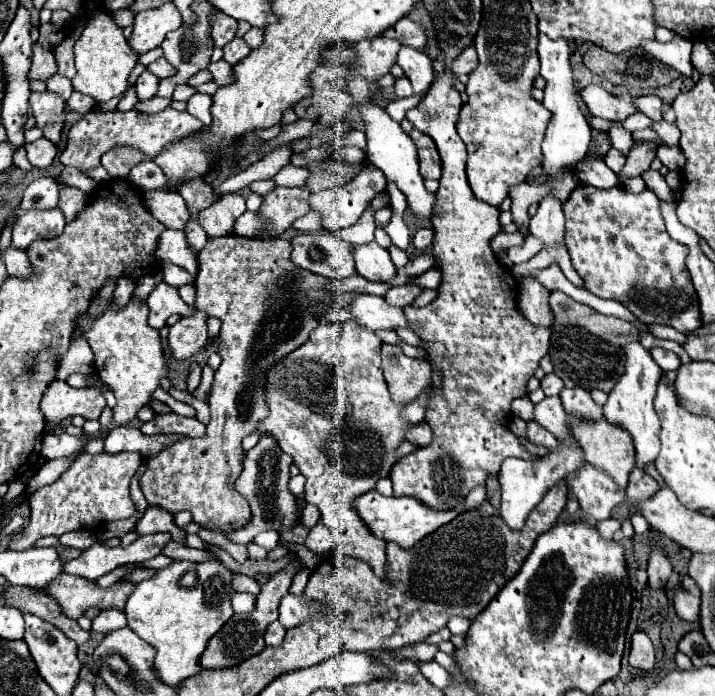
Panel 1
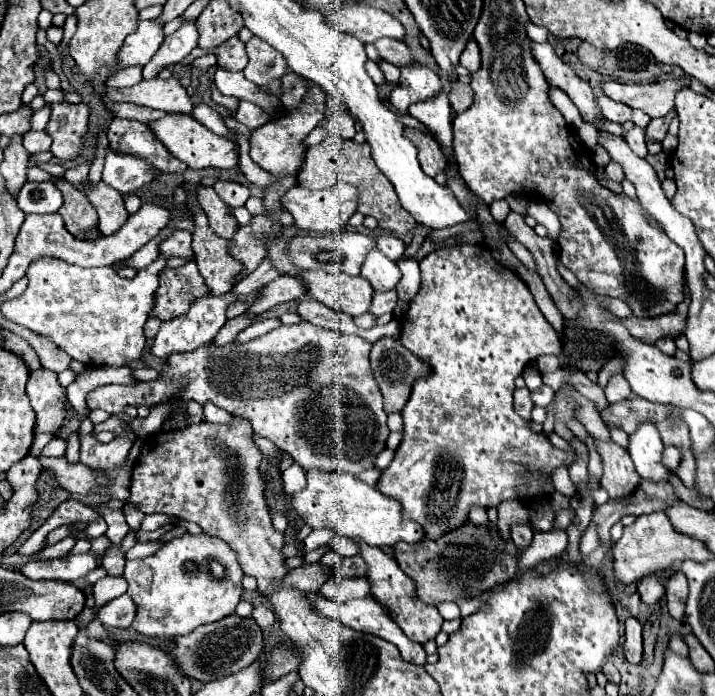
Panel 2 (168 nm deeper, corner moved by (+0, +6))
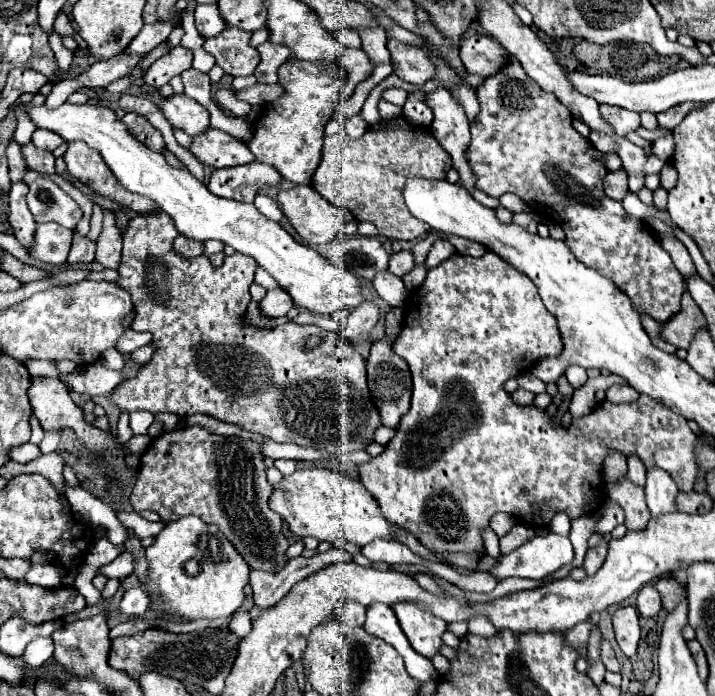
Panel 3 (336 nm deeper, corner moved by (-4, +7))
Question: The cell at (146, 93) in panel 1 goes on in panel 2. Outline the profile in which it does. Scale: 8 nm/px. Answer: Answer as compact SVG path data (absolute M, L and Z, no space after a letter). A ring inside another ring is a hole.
M184 23L174 35L166 37L162 47L156 51L152 61L144 65L144 79L154 79L158 71L166 65L176 65L180 59L184 59L194 47L198 45L198 29L196 23Z

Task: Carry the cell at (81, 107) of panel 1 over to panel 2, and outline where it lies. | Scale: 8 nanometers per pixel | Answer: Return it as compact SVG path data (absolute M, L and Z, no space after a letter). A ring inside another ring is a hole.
M178 77L170 79L150 79L140 81L134 87L126 89L108 89L104 87L106 95L112 101L128 101L134 105L144 105L150 109L160 109L164 113L184 113L190 115L194 109L194 103L186 89L178 83Z

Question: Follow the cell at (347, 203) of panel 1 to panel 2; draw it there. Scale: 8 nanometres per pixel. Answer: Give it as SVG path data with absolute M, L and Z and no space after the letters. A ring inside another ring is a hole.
M348 183L334 185L322 191L308 191L296 185L282 195L282 207L294 217L294 225L298 229L312 231L312 233L334 233L342 229L348 223L348 219L356 213L356 195L358 191Z

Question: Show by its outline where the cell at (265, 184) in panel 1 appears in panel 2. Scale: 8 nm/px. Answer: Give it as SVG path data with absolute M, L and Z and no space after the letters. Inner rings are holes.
M196 105L194 111L192 111L192 117L196 117L200 123L204 123L204 127L214 131L216 135L224 135L224 137L234 141L234 135L228 131L228 127L224 123L224 117L216 109L212 109L208 105Z

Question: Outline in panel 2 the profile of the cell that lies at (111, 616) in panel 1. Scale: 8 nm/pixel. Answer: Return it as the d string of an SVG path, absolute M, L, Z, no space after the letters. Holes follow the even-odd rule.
M120 595L100 609L98 621L104 627L130 627L134 613L134 601L128 595Z

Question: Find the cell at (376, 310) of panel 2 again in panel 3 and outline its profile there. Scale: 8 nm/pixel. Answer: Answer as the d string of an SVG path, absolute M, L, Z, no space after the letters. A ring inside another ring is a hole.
M364 300L360 308L354 308L350 318L346 320L344 328L340 330L340 338L352 342L352 338L360 336L362 332L368 332L374 328L374 324L380 318L380 308L372 300Z

